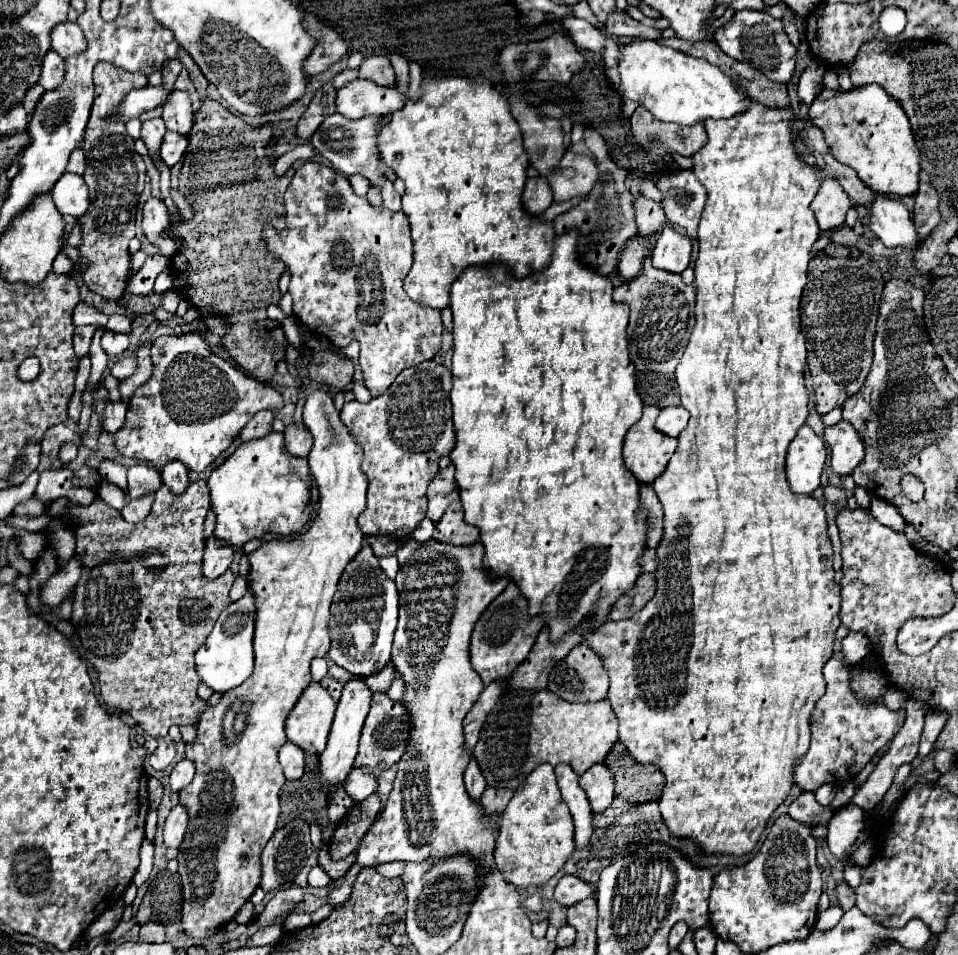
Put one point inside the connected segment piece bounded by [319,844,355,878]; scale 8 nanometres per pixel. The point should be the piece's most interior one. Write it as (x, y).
(334, 869)

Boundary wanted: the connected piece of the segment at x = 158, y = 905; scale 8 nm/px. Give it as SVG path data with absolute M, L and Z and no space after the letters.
M163 870L157 874L149 890L137 908L137 924L159 922L163 926L179 922L183 908L183 886L179 874L171 874Z

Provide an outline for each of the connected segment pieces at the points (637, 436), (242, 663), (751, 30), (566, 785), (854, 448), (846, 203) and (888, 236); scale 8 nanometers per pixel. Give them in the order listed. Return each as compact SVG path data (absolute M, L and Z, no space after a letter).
M643 406L643 418L629 428L623 442L625 466L635 474L639 482L653 482L667 466L677 448L677 438L655 432L655 418L659 406Z
M251 590L237 602L231 602L217 618L217 624L205 644L195 654L195 664L201 682L215 692L227 692L237 688L253 672L253 630L255 630L255 598Z
M739 10L731 18L727 34L735 36L735 38L733 40L715 40L727 56L731 56L739 62L747 62L751 68L763 72L773 82L787 84L791 80L793 70L795 70L795 46L789 42L779 18L773 18L765 10Z
M557 764L555 774L557 774L557 784L561 790L561 796L563 796L565 804L569 806L573 822L575 822L575 844L577 844L577 848L583 848L583 846L587 846L589 836L593 832L593 824L591 824L593 812L591 812L589 800L579 786L579 776L571 770L571 766Z
M841 420L833 426L825 426L823 440L831 448L831 468L837 476L851 474L865 456L863 442L849 422Z
M825 178L817 196L811 202L811 210L819 222L819 228L829 232L845 222L845 214L851 208L851 200L835 178Z
M877 194L873 202L869 214L869 228L887 248L901 246L905 250L913 250L919 244L917 228L911 220L909 210L901 202L891 200L885 194Z

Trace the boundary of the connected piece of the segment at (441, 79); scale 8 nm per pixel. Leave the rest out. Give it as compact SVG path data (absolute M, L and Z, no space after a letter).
M423 76L419 100L407 100L379 132L379 152L385 164L405 182L403 212L411 222L415 260L403 288L413 302L437 310L447 308L449 288L469 264L505 262L519 278L547 266L555 238L553 222L539 222L521 210L521 192L527 178L521 130L509 112L507 100L489 80L477 84L477 80L461 76Z

